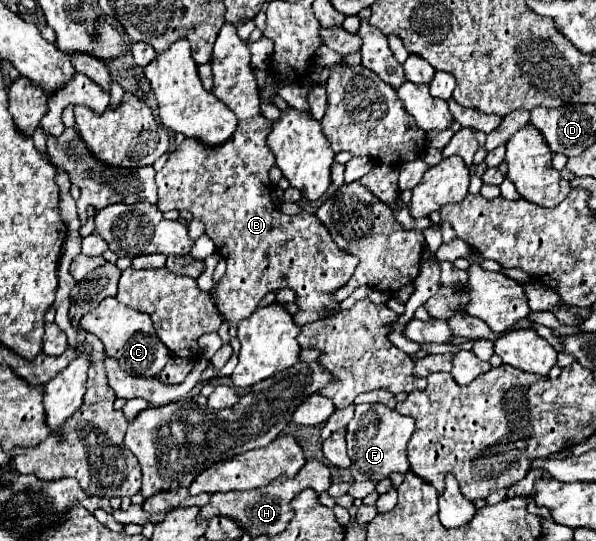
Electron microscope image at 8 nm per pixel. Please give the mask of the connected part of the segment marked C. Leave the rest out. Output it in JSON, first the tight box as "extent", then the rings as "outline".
{"extent":[80,298,170,376],"outline":[[[104,298],[94,312],[86,314],[80,320],[80,328],[100,338],[100,342],[104,344],[106,356],[116,358],[122,370],[126,370],[130,376],[156,376],[170,360],[170,352],[158,340],[150,316],[120,304],[116,298]]]}

